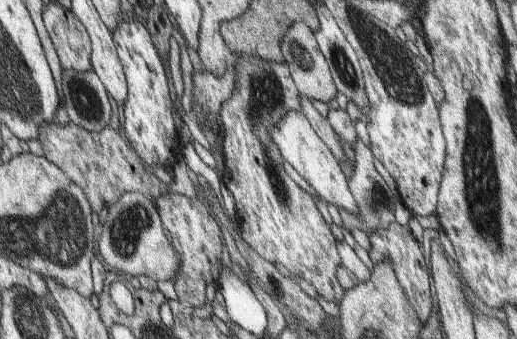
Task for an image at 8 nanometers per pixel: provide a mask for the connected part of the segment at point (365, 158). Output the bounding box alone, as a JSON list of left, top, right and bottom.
[337,139,394,237]

